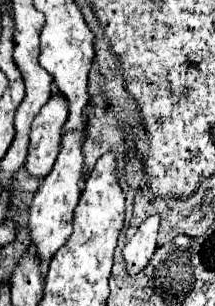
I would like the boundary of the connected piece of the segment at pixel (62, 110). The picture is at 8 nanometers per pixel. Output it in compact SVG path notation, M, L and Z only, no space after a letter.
M55 93L31 123L31 143L25 169L35 179L47 177L57 159L61 149L61 127L67 121L67 107L69 103L65 103L65 97Z

